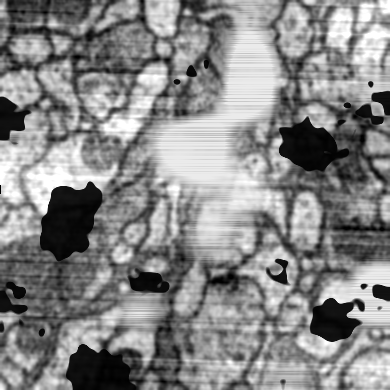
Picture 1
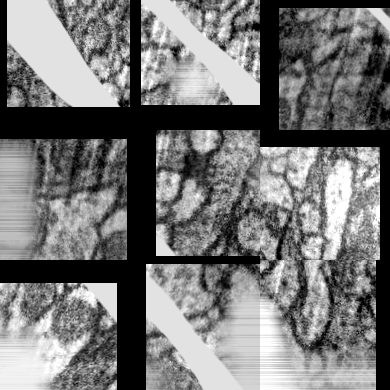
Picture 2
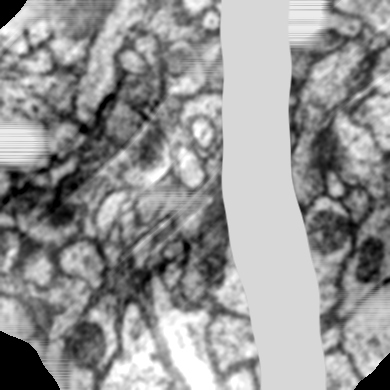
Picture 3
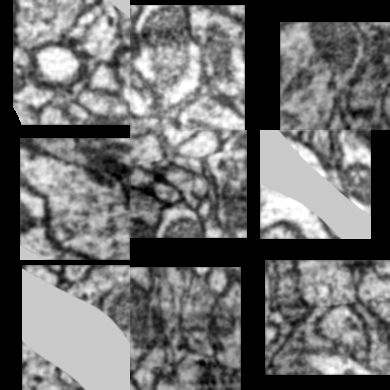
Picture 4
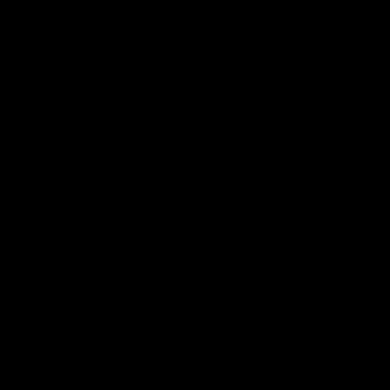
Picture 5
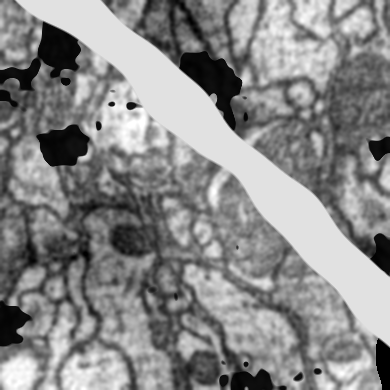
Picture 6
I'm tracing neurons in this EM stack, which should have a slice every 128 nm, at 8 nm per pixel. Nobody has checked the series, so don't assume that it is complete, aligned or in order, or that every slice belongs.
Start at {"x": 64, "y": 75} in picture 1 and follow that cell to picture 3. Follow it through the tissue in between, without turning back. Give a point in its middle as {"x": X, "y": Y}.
{"x": 374, "y": 261}

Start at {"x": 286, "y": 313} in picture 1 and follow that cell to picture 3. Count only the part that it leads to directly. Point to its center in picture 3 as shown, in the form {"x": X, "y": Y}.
{"x": 36, "y": 181}

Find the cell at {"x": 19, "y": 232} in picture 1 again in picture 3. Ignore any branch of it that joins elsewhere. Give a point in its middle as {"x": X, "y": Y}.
{"x": 238, "y": 341}

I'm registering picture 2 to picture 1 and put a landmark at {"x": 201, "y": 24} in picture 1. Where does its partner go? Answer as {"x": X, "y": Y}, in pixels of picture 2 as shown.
{"x": 244, "y": 135}

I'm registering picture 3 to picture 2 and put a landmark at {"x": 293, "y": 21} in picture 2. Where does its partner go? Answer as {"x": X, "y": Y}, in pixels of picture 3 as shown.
{"x": 142, "y": 283}

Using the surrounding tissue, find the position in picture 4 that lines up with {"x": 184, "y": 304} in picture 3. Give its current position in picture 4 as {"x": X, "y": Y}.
{"x": 167, "y": 115}

